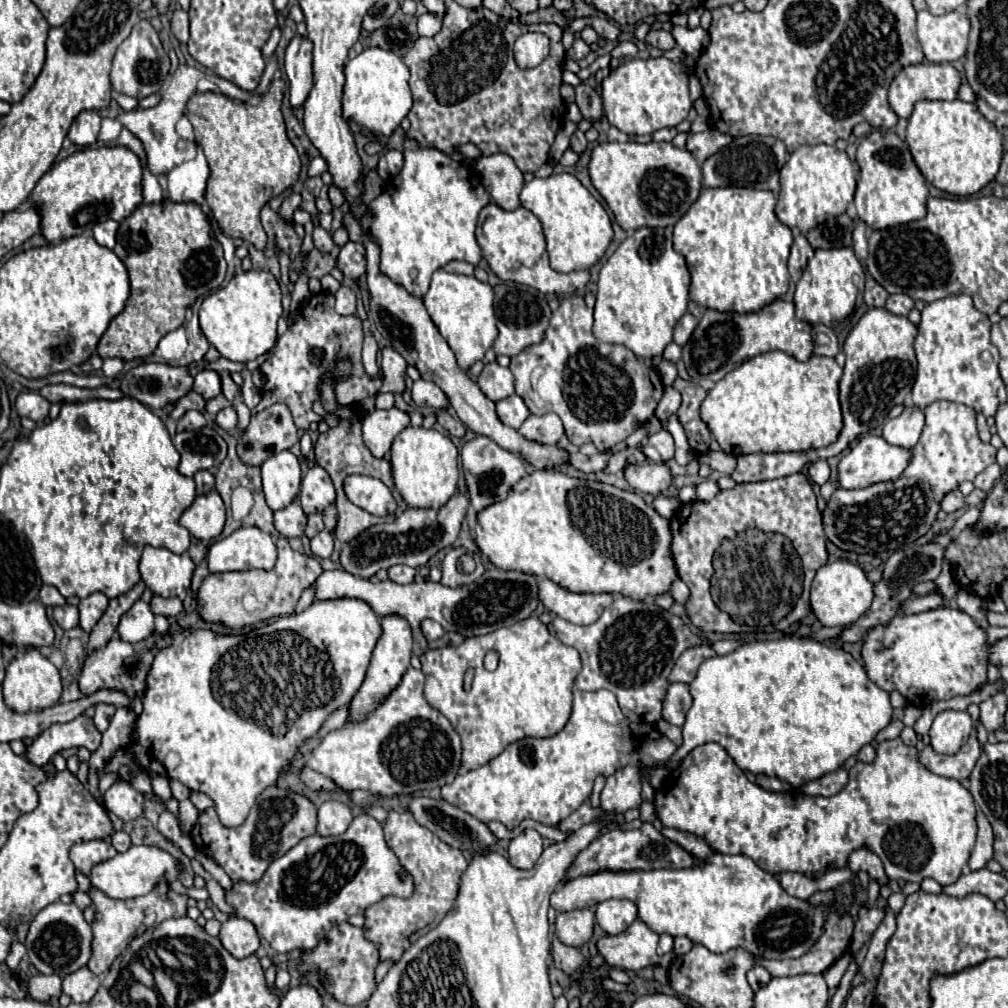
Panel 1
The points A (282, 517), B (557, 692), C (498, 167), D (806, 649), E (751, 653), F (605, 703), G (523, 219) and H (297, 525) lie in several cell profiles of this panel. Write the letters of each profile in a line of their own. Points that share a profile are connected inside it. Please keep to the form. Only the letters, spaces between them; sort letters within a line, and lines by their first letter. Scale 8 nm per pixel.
A H
B
C
D E
F
G

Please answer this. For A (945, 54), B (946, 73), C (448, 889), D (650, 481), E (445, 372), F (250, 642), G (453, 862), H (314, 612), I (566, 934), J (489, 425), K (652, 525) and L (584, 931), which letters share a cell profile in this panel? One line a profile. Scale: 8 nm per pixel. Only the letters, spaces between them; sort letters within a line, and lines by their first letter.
A
B
C G
D
E J
F H
I L
K

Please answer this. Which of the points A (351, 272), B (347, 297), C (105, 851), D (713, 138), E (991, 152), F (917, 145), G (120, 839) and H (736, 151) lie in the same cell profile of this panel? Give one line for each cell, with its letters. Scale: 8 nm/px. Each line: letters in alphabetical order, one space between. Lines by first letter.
A
B
C
D
E F
G
H

